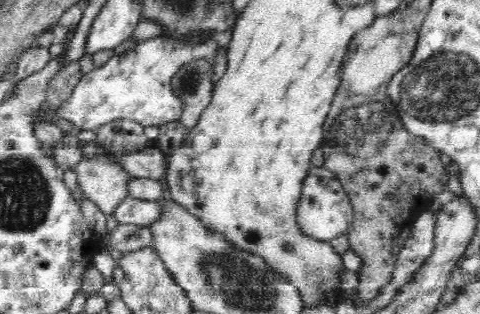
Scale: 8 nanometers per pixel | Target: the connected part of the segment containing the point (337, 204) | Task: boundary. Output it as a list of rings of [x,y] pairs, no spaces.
[[[312,174],[305,176],[299,207],[296,209],[297,225],[305,235],[321,241],[332,240],[334,237],[346,233],[353,223],[353,218],[352,205],[339,180]]]

